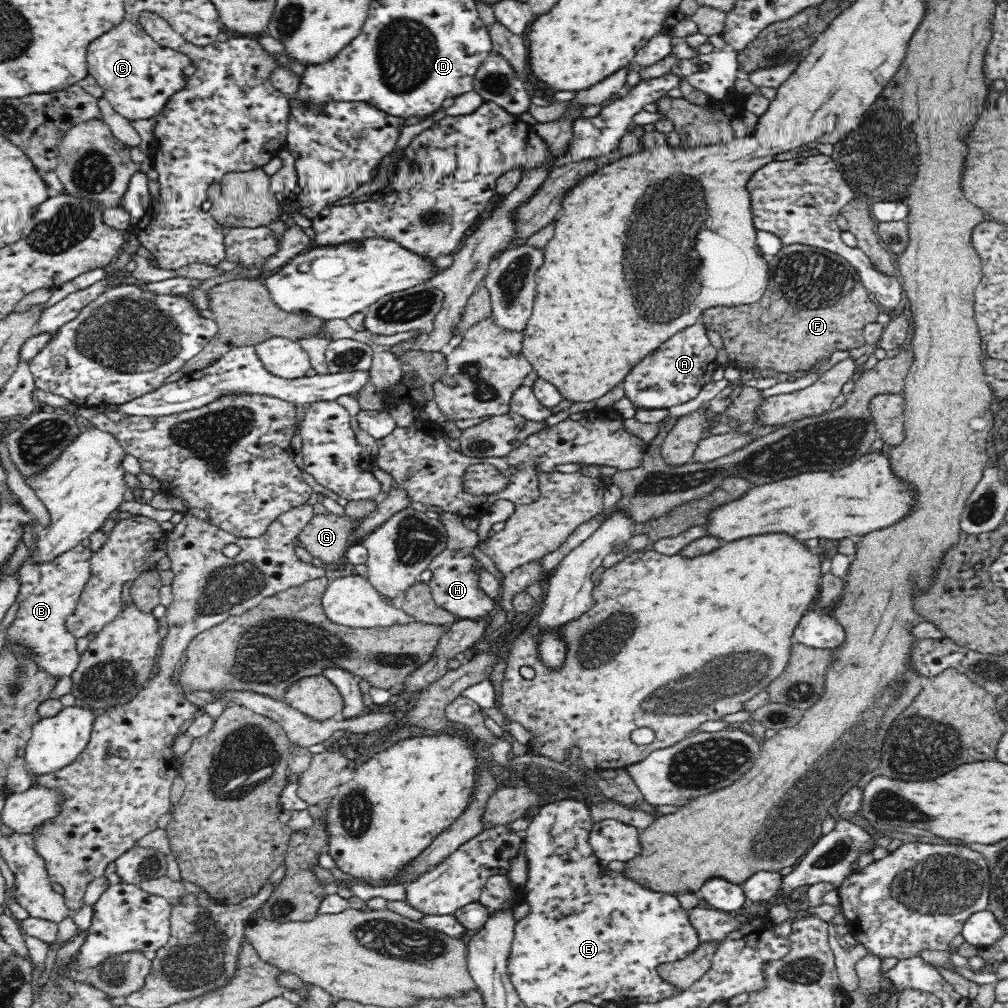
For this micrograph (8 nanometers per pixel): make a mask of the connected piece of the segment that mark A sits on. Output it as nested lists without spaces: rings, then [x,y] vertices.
[[[696,323],[676,332],[630,370],[620,386],[636,409],[668,409],[670,406],[684,404],[696,398],[698,392],[702,392],[704,386],[712,382],[712,372],[719,366],[716,361],[718,348],[712,345],[706,330],[703,324]]]

